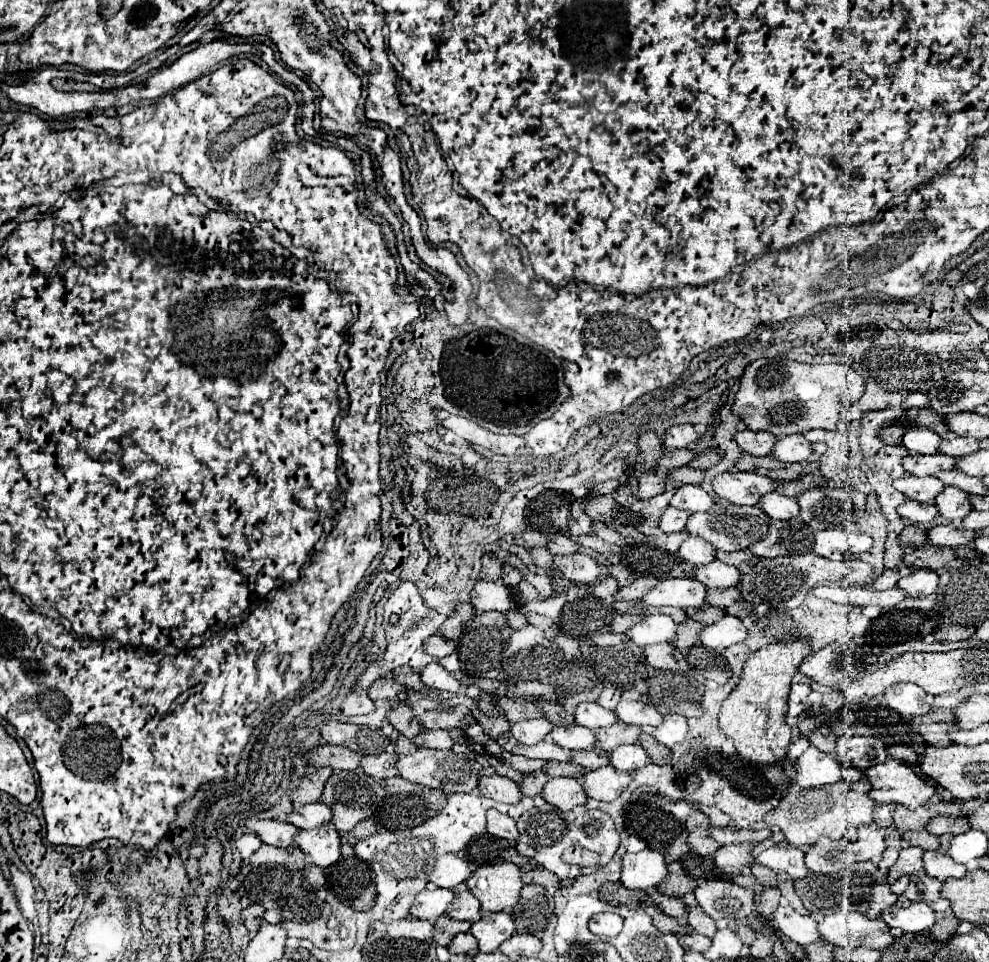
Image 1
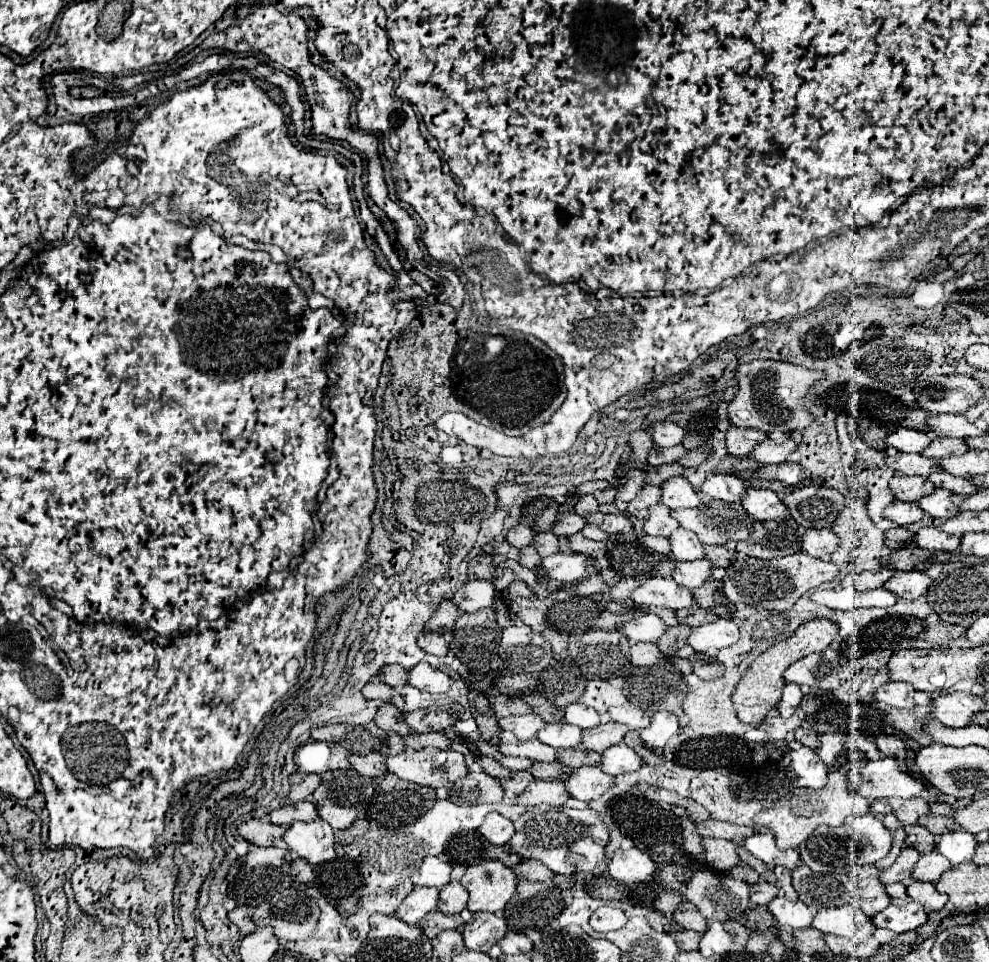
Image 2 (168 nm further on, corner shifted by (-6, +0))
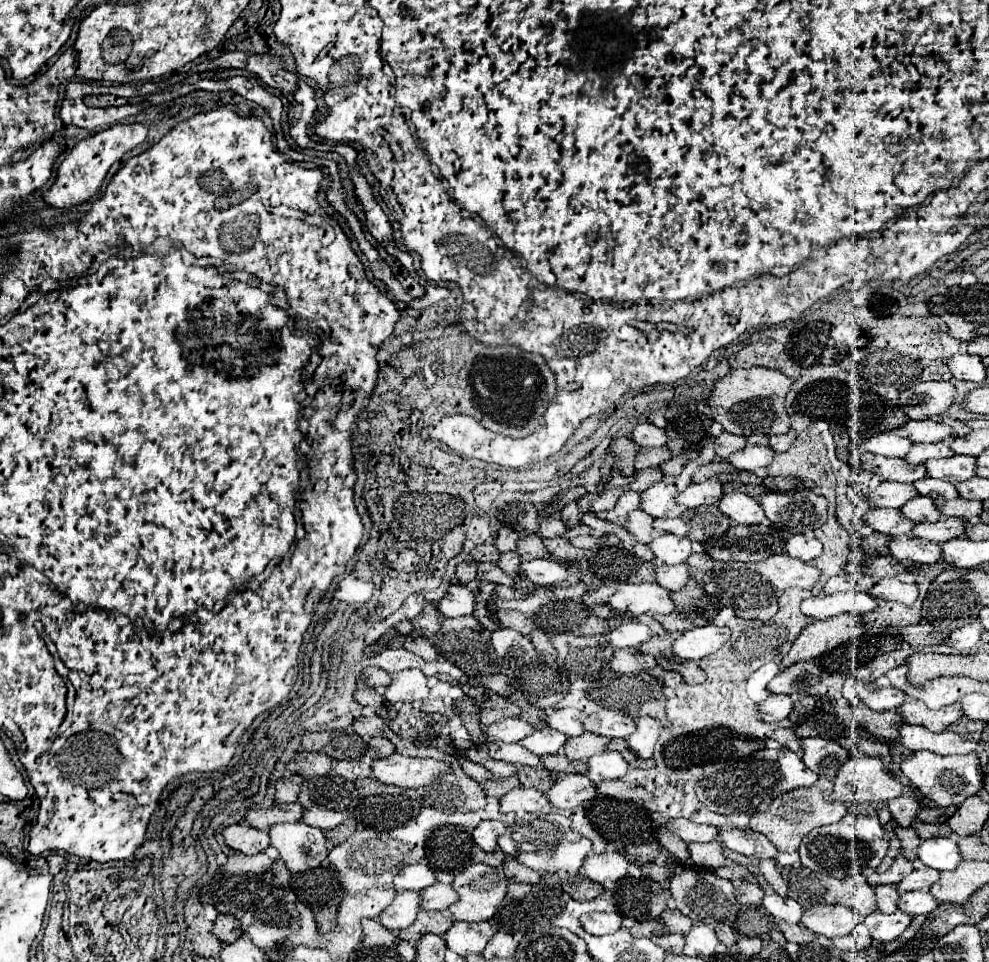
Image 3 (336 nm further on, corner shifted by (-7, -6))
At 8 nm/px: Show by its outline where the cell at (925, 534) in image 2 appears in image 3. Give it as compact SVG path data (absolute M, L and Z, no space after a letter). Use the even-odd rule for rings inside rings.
M895 537L887 543L891 557L897 561L913 561L913 563L937 563L939 561L939 545L923 539L901 539Z

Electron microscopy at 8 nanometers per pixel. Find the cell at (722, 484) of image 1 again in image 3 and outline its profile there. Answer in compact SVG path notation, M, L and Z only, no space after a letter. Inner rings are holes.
M707 479L703 483L693 483L685 491L675 497L679 507L699 507L699 505L715 505L715 499L723 495L723 487L715 479Z

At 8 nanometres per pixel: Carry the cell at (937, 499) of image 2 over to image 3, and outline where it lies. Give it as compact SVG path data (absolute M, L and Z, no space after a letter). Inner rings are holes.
M921 495L907 501L899 511L905 519L911 519L913 523L935 523L941 517L933 499L927 499L927 497L921 497Z

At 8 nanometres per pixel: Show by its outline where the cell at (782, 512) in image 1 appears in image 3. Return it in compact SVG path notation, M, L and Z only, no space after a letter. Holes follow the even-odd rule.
M727 493L717 501L717 509L727 515L733 523L755 525L765 521L763 509L757 505L757 499L745 493Z

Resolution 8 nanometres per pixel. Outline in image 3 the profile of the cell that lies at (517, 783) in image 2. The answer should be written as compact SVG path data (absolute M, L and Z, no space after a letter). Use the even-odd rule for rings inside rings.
M507 777L507 779L489 779L489 781L485 781L485 783L481 783L481 787L483 787L483 791L487 791L487 797L501 797L501 795L505 795L505 791L511 791L511 789L515 789L515 787L519 787L521 783L519 783L519 779L517 777Z

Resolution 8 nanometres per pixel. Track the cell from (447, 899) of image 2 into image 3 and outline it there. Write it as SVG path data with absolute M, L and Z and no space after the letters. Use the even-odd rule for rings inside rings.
M435 883L421 891L421 909L433 909L433 911L445 911L451 903L455 903L457 895L451 885Z

